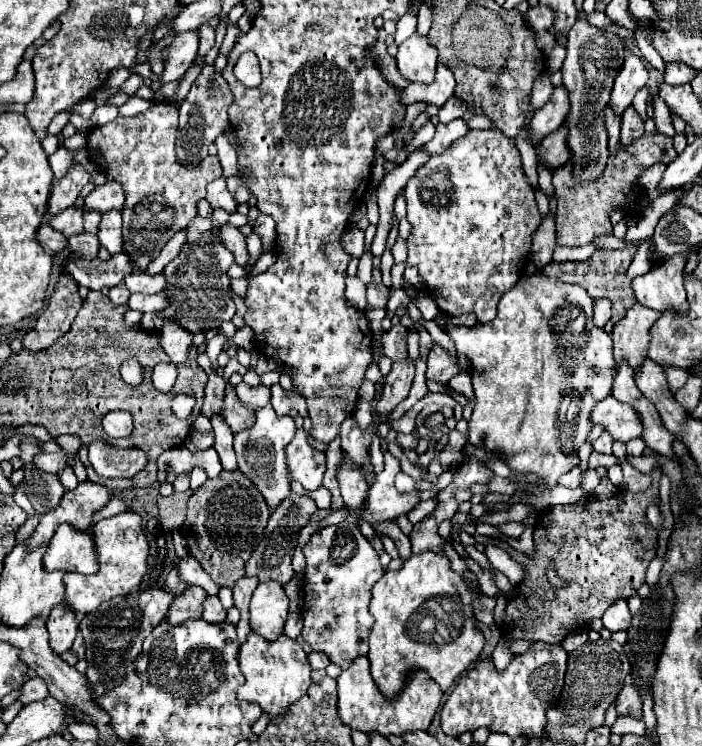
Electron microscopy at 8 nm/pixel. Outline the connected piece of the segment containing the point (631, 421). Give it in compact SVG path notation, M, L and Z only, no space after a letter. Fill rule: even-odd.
M606 397L592 409L592 421L602 423L616 441L630 441L642 433L642 417L628 403Z

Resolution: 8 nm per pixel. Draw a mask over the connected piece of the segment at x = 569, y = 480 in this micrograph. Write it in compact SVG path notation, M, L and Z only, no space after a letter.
M574 467L570 473L562 475L562 477L558 479L558 483L560 483L560 485L564 485L564 487L570 487L570 489L576 489L576 487L580 485L580 475L582 475L580 467Z

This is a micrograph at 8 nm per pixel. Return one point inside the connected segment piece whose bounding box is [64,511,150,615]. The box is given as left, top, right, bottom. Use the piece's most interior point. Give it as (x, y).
(123, 548)

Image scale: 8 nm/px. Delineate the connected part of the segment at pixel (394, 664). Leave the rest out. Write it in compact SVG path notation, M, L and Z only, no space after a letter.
M420 553L412 555L404 561L402 569L386 571L386 575L372 587L372 603L370 613L374 615L374 627L370 633L370 673L378 685L378 689L386 697L394 697L404 681L406 673L412 669L424 669L440 687L448 691L458 675L468 671L480 657L486 639L476 625L472 601L478 599L476 593L476 575L468 573L454 573L450 567L450 559L440 553Z

